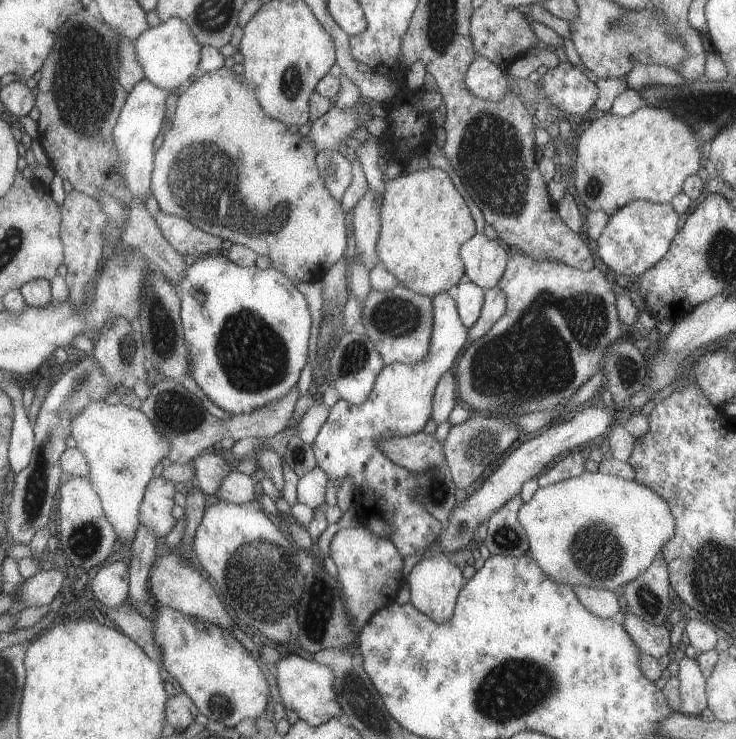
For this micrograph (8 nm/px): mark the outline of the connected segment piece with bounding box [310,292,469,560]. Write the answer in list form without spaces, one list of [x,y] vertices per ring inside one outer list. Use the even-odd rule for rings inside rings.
[[[445,292],[432,298],[434,326],[426,360],[405,366],[385,364],[363,404],[355,405],[338,398],[310,444],[316,466],[325,472],[328,480],[335,483],[342,482],[345,477],[351,480],[354,485],[352,507],[359,525],[394,543],[403,560],[432,550],[442,524],[423,510],[419,500],[411,498],[417,488],[413,473],[393,464],[378,442],[383,442],[383,438],[401,438],[421,432],[431,412],[433,388],[441,374],[458,358],[469,332],[459,318],[456,300]]]

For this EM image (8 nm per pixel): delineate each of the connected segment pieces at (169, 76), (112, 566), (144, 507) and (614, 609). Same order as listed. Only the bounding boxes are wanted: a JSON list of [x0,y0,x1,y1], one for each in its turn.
[[132,17,202,90],[90,561,129,609],[138,477,176,539],[572,586,620,619]]

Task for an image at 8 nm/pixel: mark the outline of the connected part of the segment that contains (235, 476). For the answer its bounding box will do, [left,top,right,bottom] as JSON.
[212,470,257,504]

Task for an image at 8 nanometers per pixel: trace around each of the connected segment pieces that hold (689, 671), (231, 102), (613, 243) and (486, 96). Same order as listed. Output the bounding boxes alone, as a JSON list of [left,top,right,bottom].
[[678,656,706,717],[150,67,347,284],[593,199,679,280],[465,56,509,102]]

